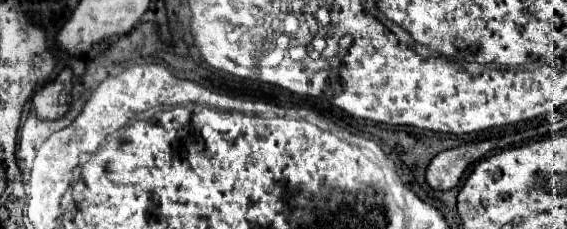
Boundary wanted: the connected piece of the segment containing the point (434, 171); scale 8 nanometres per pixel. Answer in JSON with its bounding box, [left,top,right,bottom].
[425,142,491,190]

